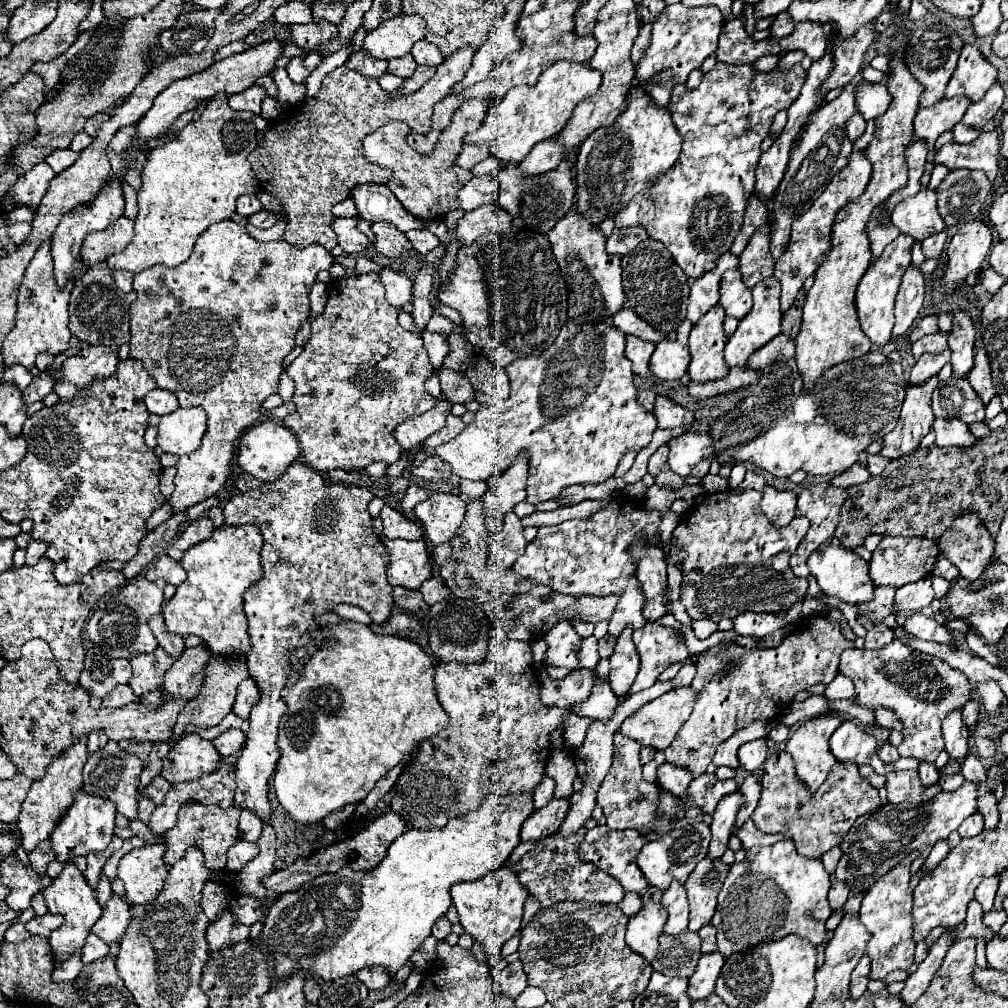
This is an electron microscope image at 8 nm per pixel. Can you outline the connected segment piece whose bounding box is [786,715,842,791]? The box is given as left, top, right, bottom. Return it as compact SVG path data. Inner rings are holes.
M834 715L814 717L800 725L786 743L786 753L790 753L796 763L796 775L810 791L818 789L826 781L832 765L836 763L836 757L830 753L828 739L840 723L842 719Z

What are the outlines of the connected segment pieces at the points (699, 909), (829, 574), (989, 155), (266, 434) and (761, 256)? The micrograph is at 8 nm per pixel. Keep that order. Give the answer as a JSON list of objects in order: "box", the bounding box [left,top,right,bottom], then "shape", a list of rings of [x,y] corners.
[{"box":[684,857,728,931],"shape":[[[708,857],[702,859],[688,881],[684,883],[690,903],[690,931],[698,931],[700,927],[708,925],[714,911],[716,911],[716,897],[726,879],[728,867],[726,863],[710,861]]]},{"box":[808,543,874,605],"shape":[[[830,543],[826,549],[814,551],[808,557],[808,567],[810,567],[810,575],[818,581],[820,589],[826,595],[836,595],[846,603],[852,603],[852,605],[866,603],[874,593],[874,583],[870,581],[870,575],[868,575],[868,563],[862,557],[858,557],[854,551],[844,549],[838,543]]]},{"box":[934,131,1000,181],"shape":[[[984,131],[972,143],[946,143],[938,149],[934,163],[946,165],[950,171],[956,169],[980,169],[986,173],[990,181],[996,179],[998,173],[998,151],[1000,139],[998,131]]]},{"box":[238,421,300,483],"shape":[[[264,421],[264,423],[248,429],[240,437],[240,443],[238,443],[238,465],[246,473],[260,479],[262,483],[272,483],[278,477],[282,477],[284,471],[288,469],[288,465],[298,459],[298,455],[300,455],[300,445],[298,445],[296,435],[276,421]]]},{"box":[740,223,774,289],"shape":[[[764,223],[756,229],[750,243],[740,255],[740,273],[742,281],[752,289],[758,281],[774,273],[774,257],[770,255],[770,223]]]}]

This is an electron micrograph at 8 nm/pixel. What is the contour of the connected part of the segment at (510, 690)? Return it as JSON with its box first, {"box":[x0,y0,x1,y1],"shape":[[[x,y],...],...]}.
{"box":[390,627,568,829],"shape":[[[492,627],[490,631],[490,639],[488,639],[488,651],[486,651],[486,657],[484,661],[480,663],[458,663],[458,661],[452,661],[452,663],[438,663],[436,669],[434,669],[434,689],[436,689],[436,695],[438,695],[438,701],[440,705],[444,707],[444,711],[448,713],[450,717],[450,725],[440,731],[438,735],[422,741],[420,745],[420,753],[418,757],[406,767],[406,771],[400,775],[400,779],[396,781],[396,797],[390,805],[390,809],[394,813],[398,813],[404,821],[406,821],[406,827],[416,827],[416,829],[426,829],[426,827],[444,827],[448,819],[452,817],[458,817],[458,815],[464,815],[468,811],[476,811],[482,803],[484,797],[488,797],[490,793],[498,793],[498,795],[510,795],[510,793],[534,793],[536,785],[540,783],[540,779],[544,777],[544,765],[550,757],[550,751],[552,751],[552,745],[550,745],[550,733],[558,727],[562,727],[562,719],[564,715],[568,713],[566,709],[560,709],[560,707],[548,707],[540,701],[540,681],[538,681],[538,675],[534,671],[534,663],[532,663],[532,651],[530,651],[530,643],[526,641],[512,641],[506,637],[506,633],[498,627]]]}

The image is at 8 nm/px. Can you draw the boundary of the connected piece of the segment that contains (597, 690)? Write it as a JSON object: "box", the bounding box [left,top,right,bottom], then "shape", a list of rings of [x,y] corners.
{"box":[572,677,618,719],"shape":[[[596,677],[594,679],[594,687],[590,691],[590,697],[582,703],[572,705],[572,713],[576,713],[578,717],[590,717],[590,719],[604,719],[610,717],[616,709],[618,701],[616,695],[608,683],[608,679],[604,677]]]}

